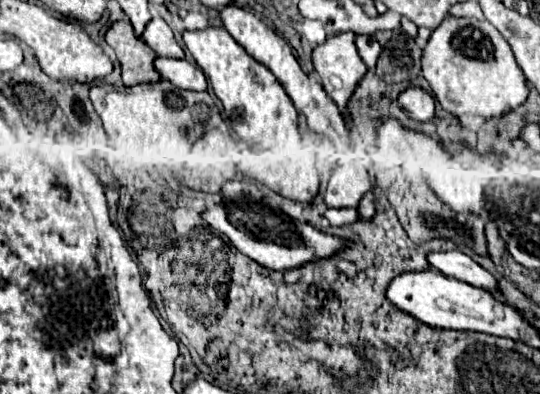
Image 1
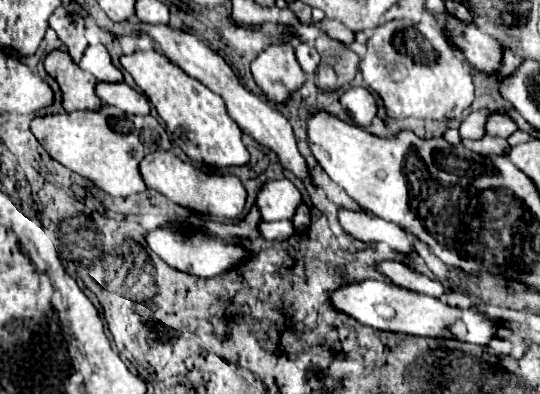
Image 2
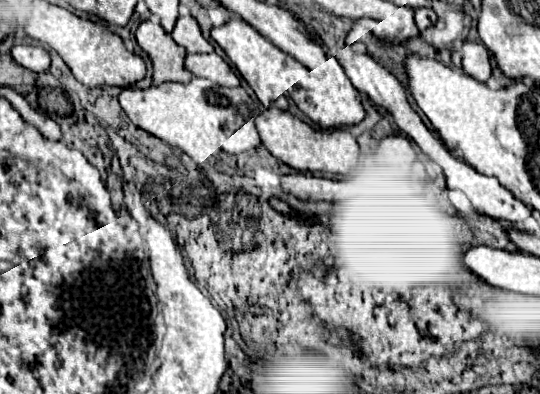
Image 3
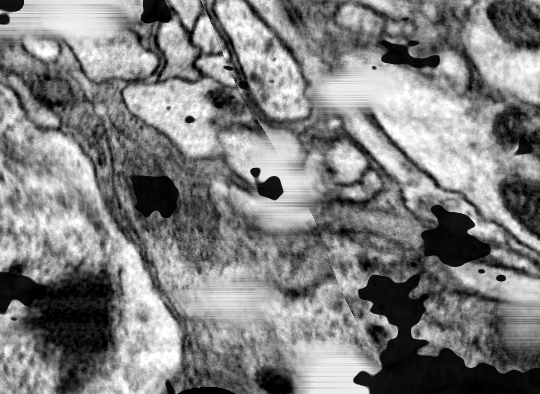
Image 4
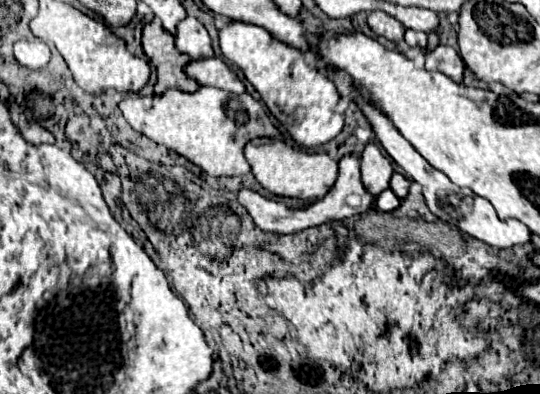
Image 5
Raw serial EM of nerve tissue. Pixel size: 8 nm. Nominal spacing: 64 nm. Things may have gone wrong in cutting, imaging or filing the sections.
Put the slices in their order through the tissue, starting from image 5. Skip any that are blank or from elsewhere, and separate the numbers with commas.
5, 4, 3, 2, 1

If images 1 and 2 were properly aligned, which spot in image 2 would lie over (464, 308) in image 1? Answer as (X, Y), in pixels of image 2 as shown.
(398, 311)

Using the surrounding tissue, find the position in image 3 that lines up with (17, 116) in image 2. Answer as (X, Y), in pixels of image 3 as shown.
(106, 87)

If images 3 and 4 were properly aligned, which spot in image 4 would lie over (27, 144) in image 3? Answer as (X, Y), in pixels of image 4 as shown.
(28, 132)

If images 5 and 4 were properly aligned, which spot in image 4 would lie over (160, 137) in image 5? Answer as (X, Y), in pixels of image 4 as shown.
(152, 119)

